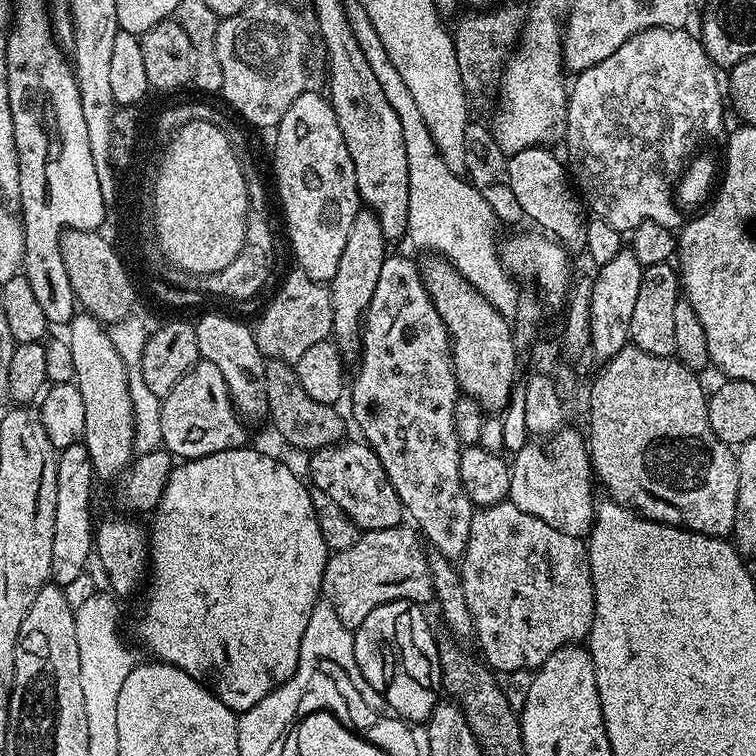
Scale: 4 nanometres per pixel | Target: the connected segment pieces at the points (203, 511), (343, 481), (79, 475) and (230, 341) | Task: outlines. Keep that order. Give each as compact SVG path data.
M253 446L222 450L218 454L203 456L197 460L184 460L172 469L166 482L166 490L151 513L152 528L148 537L150 553L150 579L146 584L148 597L144 600L144 609L140 612L140 621L136 624L136 632L140 640L153 652L155 659L162 664L172 664L172 640L176 640L176 624L200 624L200 632L192 636L192 640L200 640L200 644L192 644L192 648L200 648L200 664L179 664L177 669L184 670L201 684L212 689L212 692L225 706L234 713L250 710L250 706L258 706L266 694L270 694L278 686L282 686L292 677L298 666L298 654L302 646L302 634L306 634L308 615L316 607L322 596L324 586L324 571L330 555L326 546L326 538L322 538L322 526L318 526L318 518L314 514L314 502L309 485L303 479L299 480L286 465L264 452L259 452Z
M350 440L320 448L307 457L307 479L311 487L338 502L344 513L365 532L401 527L400 519L405 519L406 513L378 454L367 443Z
M64 454L57 455L56 477L58 478L58 494L54 494L54 547L50 549L51 583L65 588L78 578L89 567L88 559L94 556L94 520L92 524L92 480L93 477L82 466L70 462Z
M204 316L195 321L198 350L203 359L214 362L226 378L232 404L245 421L264 420L268 415L266 402L266 358L258 350L255 331L232 316Z

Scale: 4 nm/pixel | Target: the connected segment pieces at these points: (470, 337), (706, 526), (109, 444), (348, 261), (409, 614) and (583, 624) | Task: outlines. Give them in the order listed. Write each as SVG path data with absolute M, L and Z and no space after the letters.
M436 254L427 258L429 260L425 264L419 265L420 277L452 337L452 365L460 391L477 400L480 407L489 413L499 413L507 408L508 399L517 383L518 359L513 325L462 276L451 261Z
M625 346L622 350L618 350L618 354L614 354L609 360L603 361L600 373L596 376L596 381L592 384L592 389L588 392L588 430L586 429L586 439L588 445L588 453L591 456L591 466L595 479L604 483L604 488L609 497L615 500L616 503L624 505L626 508L631 508L633 512L640 513L641 516L646 517L648 520L653 520L659 524L669 524L675 528L685 528L691 532L697 532L698 534L706 534L707 536L718 536L721 538L728 538L733 535L736 527L736 503L738 502L738 478L740 477L740 471L736 465L737 453L726 442L722 442L718 438L718 434L714 434L714 430L710 430L710 422L708 421L708 396L706 395L706 388L700 385L701 377L690 371L688 367L682 361L677 360L675 356L659 356L658 354L646 354L646 350L635 346Z
M77 314L66 325L66 339L70 346L70 354L74 358L74 383L82 394L82 403L86 405L86 426L84 427L83 446L88 451L92 463L91 471L97 477L108 480L119 477L134 459L134 406L130 402L130 386L126 386L126 368L122 366L122 358L118 358L118 350L108 337L108 328L87 314Z
M361 210L350 225L350 235L346 237L346 246L342 250L342 259L338 262L338 271L330 281L332 290L332 305L334 306L334 322L332 323L332 336L345 361L352 362L360 354L360 337L364 326L364 315L370 306L370 298L374 298L374 290L378 287L378 277L382 274L382 262L390 255L390 242L382 234L382 226L378 223L375 214Z
M395 600L375 608L354 632L359 676L383 694L385 704L399 719L409 722L427 721L438 703L436 691L442 688L436 636L428 629L424 611L411 600Z
M512 503L491 504L489 508L473 511L470 542L466 542L458 571L466 590L466 606L474 618L479 655L497 673L539 668L554 650L583 641L594 622L594 586L587 543L581 537L548 526L541 518L518 510Z

